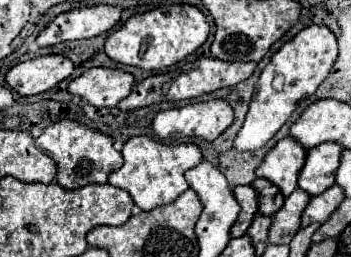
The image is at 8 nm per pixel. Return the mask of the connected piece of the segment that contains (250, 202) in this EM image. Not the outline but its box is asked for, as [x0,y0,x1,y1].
[231,185,257,237]

